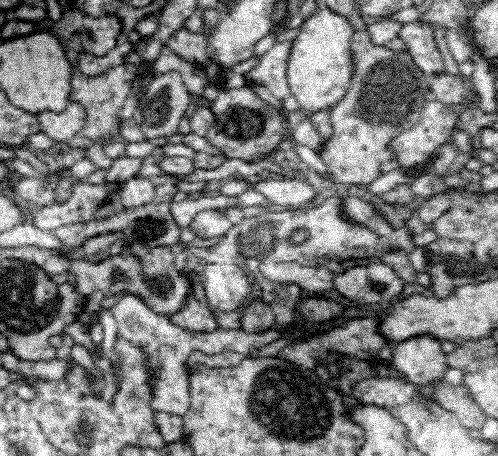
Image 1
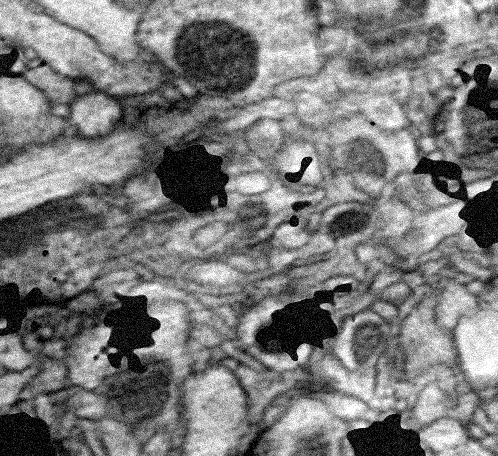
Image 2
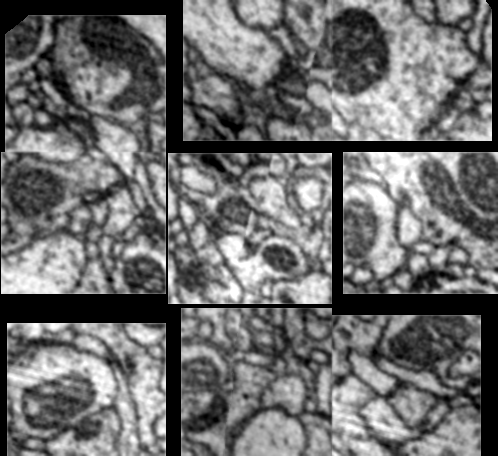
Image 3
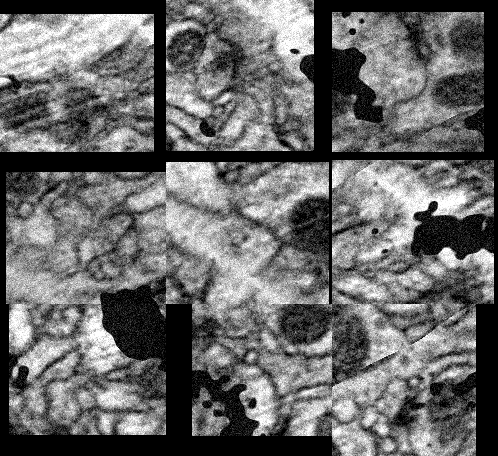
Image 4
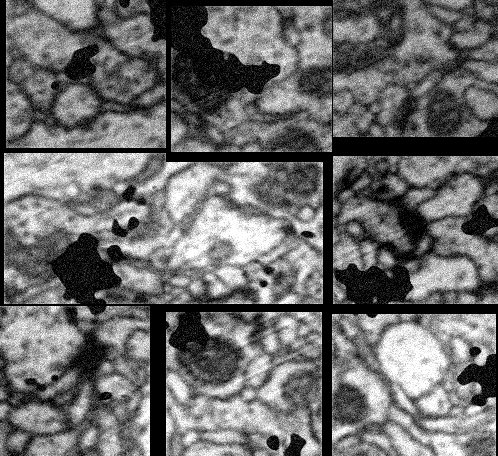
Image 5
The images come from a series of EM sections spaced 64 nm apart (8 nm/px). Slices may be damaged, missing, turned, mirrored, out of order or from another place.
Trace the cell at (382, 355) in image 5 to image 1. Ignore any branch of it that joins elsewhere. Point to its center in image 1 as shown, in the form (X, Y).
(33, 69)

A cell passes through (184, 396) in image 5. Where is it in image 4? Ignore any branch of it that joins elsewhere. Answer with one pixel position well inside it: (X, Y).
(268, 341)

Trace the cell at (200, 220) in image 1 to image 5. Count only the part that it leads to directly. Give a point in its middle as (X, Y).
(233, 277)

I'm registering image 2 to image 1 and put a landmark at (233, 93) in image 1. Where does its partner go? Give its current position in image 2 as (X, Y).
(292, 366)

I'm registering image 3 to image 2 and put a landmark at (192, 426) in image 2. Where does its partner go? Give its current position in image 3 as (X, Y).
(22, 252)

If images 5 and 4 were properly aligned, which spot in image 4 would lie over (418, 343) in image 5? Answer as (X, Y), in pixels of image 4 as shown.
(285, 3)

